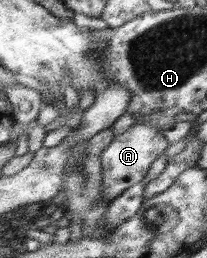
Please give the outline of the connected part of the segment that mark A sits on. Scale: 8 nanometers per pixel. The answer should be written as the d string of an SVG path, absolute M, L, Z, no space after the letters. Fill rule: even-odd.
M155 122L136 124L128 130L116 135L112 142L100 153L102 165L102 199L110 202L120 196L130 185L140 182L150 170L150 164L161 155L164 155L168 140L162 131L156 129Z

